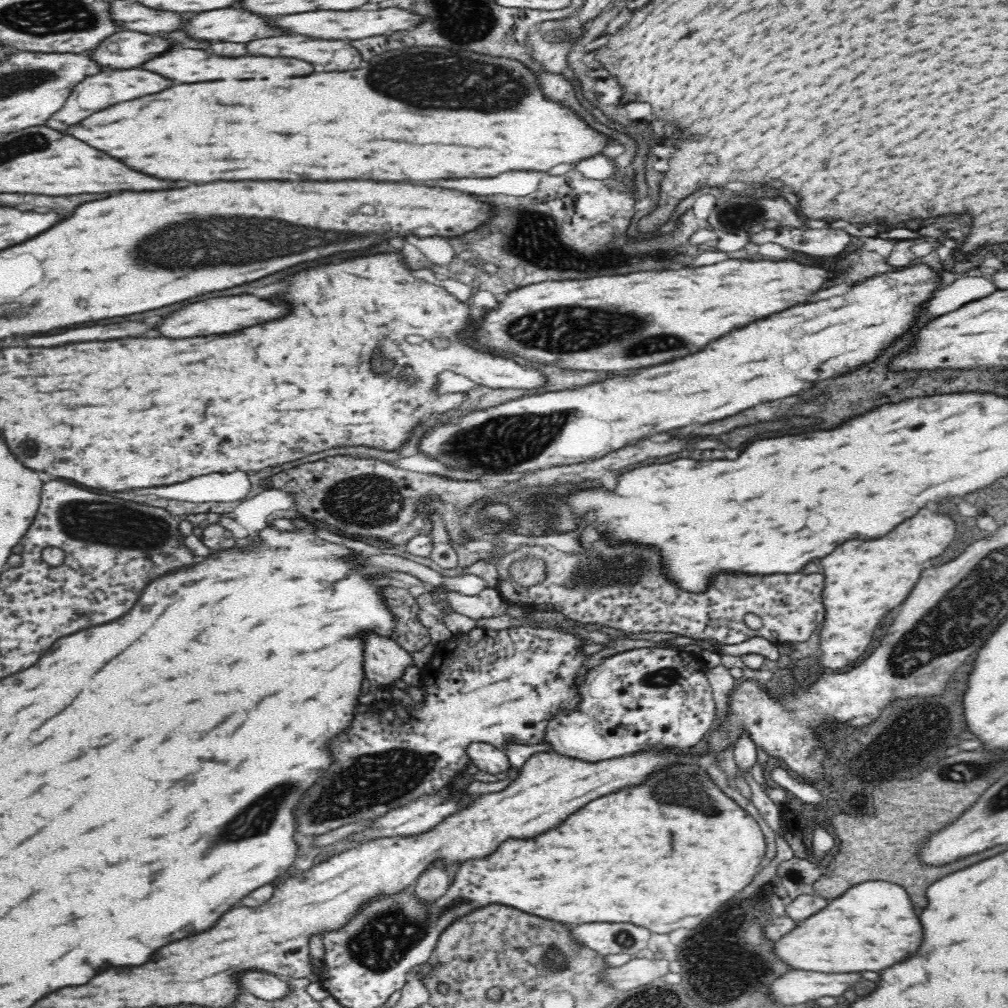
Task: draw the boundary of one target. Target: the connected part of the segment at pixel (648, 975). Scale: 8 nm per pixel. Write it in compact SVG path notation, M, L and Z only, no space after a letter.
M630 960L624 966L608 968L606 972L600 972L598 982L612 988L612 992L630 992L634 988L646 986L650 982L660 982L664 974L670 970L670 960Z

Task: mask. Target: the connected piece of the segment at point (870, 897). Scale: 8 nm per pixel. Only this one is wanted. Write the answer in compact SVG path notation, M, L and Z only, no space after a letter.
M870 880L828 900L828 904L796 924L774 942L774 954L790 970L860 972L884 970L912 954L922 938L920 922L912 912L906 892L892 882Z

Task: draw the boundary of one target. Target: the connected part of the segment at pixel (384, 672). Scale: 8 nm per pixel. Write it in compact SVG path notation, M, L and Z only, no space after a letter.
M364 630L360 632L360 640L362 668L372 684L392 684L392 680L400 680L400 672L406 666L414 666L410 652L396 644L392 638L380 636L372 630Z

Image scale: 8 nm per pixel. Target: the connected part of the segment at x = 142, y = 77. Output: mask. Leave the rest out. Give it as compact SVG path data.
M102 70L94 76L88 76L86 80L82 80L80 84L74 86L74 92L70 92L64 108L60 108L60 112L56 112L48 122L46 126L48 128L54 128L54 130L64 130L66 126L70 124L76 124L80 120L84 120L86 116L98 112L98 110L104 110L112 104L118 104L118 102L124 102L124 100L132 100L132 98L138 98L138 96L146 96L146 94L154 94L154 92L160 92L164 88L170 88L172 82L158 76L158 74L152 74L152 72L144 72L144 70Z

